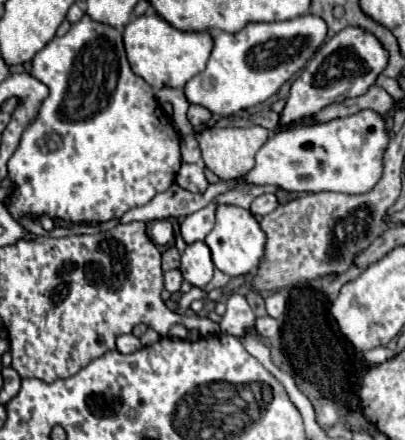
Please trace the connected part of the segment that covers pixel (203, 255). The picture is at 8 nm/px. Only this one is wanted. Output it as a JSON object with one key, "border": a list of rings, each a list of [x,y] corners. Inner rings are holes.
{"border":[[[195,241],[181,253],[181,273],[195,287],[205,287],[213,277],[213,259],[205,241]]]}

